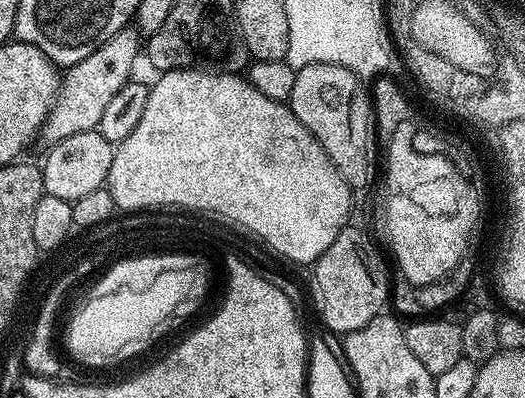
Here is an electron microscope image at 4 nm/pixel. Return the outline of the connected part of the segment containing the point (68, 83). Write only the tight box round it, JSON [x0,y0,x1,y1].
[41,30,140,144]

